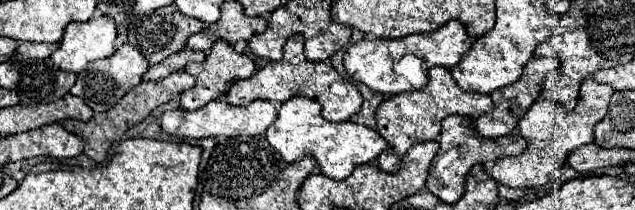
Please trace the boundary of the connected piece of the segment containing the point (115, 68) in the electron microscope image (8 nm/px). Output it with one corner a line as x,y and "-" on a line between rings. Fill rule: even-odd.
123,43
121,47
117,47
117,51
101,61
93,61
89,63
89,67
85,67
85,71
81,71
77,75
75,85
71,87
71,95
77,95
81,99
85,99
85,103
95,111
109,111
127,91
131,91
133,87
137,87
141,83
143,73
149,69
147,59
129,43

